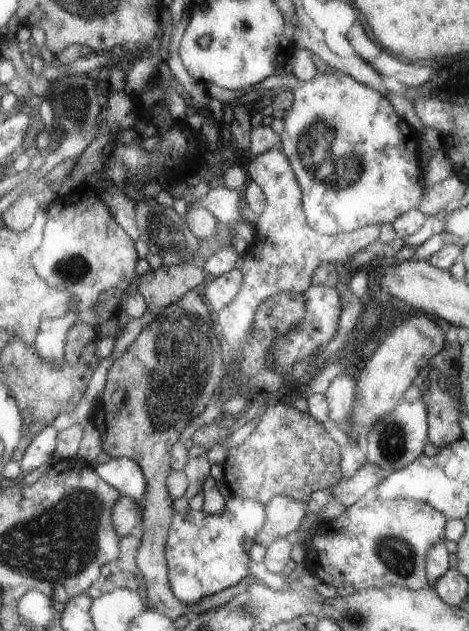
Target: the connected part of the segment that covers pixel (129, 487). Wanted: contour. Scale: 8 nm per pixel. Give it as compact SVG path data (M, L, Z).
M111 457L109 461L97 465L95 469L105 482L120 490L123 496L140 501L144 508L149 484L145 471L133 458Z

